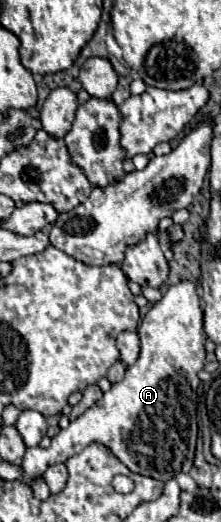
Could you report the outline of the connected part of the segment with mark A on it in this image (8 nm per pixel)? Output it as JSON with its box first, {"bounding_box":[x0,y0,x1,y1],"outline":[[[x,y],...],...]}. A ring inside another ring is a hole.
{"bounding_box":[21,281,205,487],"outline":[[[179,281],[177,285],[173,285],[173,287],[167,289],[167,293],[163,295],[163,299],[161,299],[155,307],[149,309],[149,313],[141,319],[139,329],[137,329],[137,333],[139,333],[139,337],[141,337],[141,355],[139,355],[137,363],[131,365],[131,367],[127,367],[125,379],[123,379],[121,383],[113,383],[111,389],[103,395],[101,401],[97,401],[93,407],[89,407],[81,417],[77,417],[75,421],[71,421],[67,429],[61,429],[59,435],[51,439],[51,447],[49,447],[49,449],[45,449],[45,451],[41,451],[41,447],[29,447],[29,449],[27,449],[27,453],[25,453],[27,461],[25,461],[25,457],[23,457],[23,465],[21,465],[21,469],[23,469],[21,481],[23,481],[25,485],[33,487],[37,479],[43,479],[43,473],[47,471],[47,465],[65,463],[69,457],[77,455],[83,447],[87,447],[89,443],[95,443],[95,441],[107,445],[107,447],[109,447],[133,473],[141,473],[141,475],[147,475],[147,477],[153,477],[153,479],[159,479],[159,481],[167,481],[167,479],[171,479],[173,475],[177,475],[177,473],[181,471],[181,467],[183,467],[183,459],[185,459],[185,457],[189,457],[189,461],[193,463],[195,441],[197,441],[197,411],[195,411],[195,409],[197,409],[197,387],[199,387],[199,377],[197,377],[197,373],[199,373],[199,371],[203,369],[203,365],[205,365],[205,347],[203,347],[203,343],[205,343],[205,333],[203,333],[203,307],[201,307],[201,297],[199,297],[197,289],[199,289],[199,283],[197,283],[197,281]]]}

